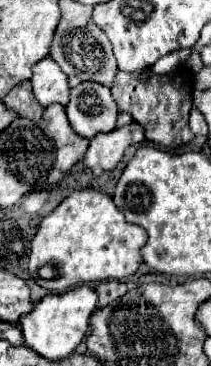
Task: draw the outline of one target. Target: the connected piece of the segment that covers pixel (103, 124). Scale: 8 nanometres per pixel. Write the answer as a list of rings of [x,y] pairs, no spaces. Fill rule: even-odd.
[[[83,81],[71,89],[71,101],[67,105],[67,117],[71,127],[81,137],[95,137],[97,133],[109,133],[115,129],[117,105],[109,87]]]

